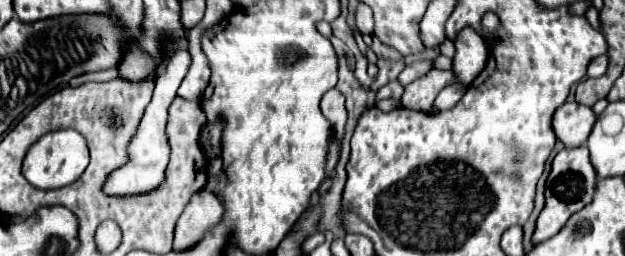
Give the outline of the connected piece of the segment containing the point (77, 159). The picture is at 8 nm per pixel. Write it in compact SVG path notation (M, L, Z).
M69 128L69 130L49 132L49 134L41 136L29 148L29 152L23 160L23 174L37 188L49 190L49 188L61 188L61 186L75 182L85 172L87 164L89 164L89 150L87 150L85 138Z

